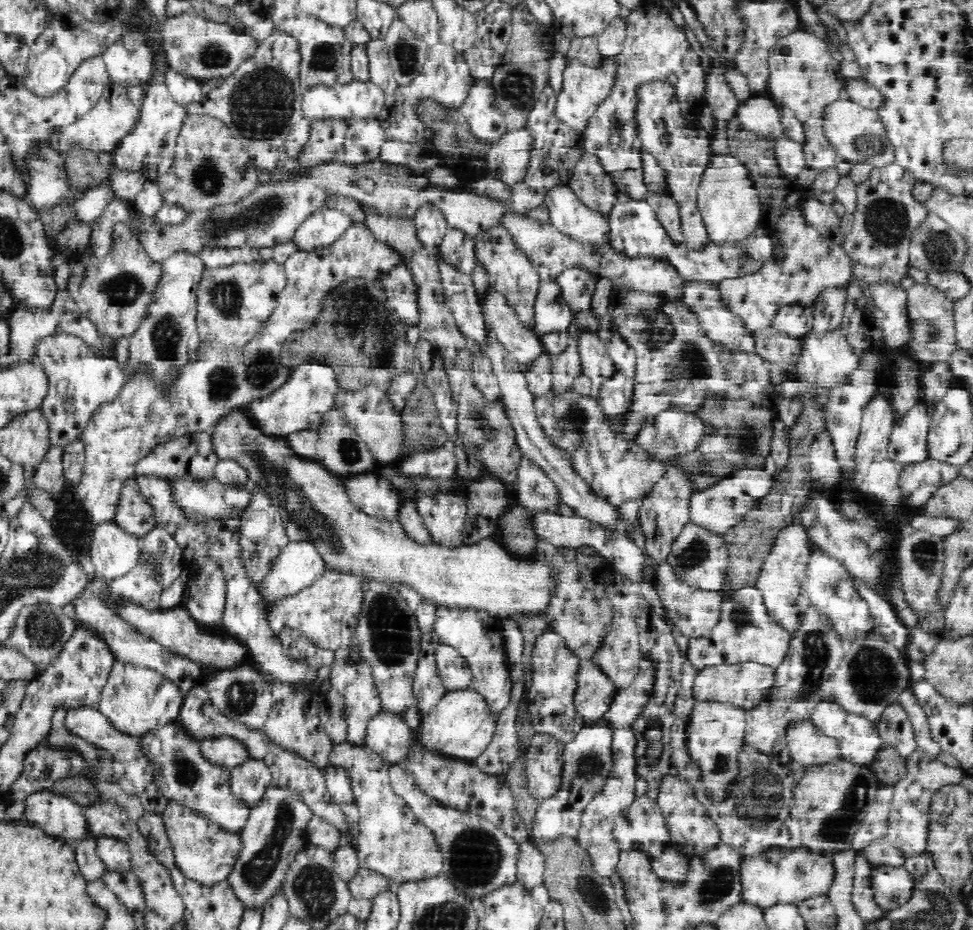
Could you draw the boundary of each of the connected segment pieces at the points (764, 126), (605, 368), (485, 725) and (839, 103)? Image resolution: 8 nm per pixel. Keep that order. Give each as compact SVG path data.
M752 95L747 102L740 104L736 116L744 129L754 134L775 139L784 134L780 106L771 98Z
M584 332L578 338L581 367L584 376L592 381L594 391L599 390L616 374L616 365L598 334Z
M472 688L447 692L422 720L420 742L434 753L474 762L490 744L500 714L492 712L486 699Z
M845 97L830 102L830 105L822 110L822 132L828 139L830 147L836 151L839 160L853 165L867 162L874 167L881 163L888 166L895 162L894 149L890 146L890 141L886 139L884 125L880 123L876 110L862 107Z

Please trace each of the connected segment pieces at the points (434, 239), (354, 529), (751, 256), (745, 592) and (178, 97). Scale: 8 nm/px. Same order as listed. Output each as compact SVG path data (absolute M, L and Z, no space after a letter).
M431 204L420 206L412 221L418 241L424 248L436 251L449 228L442 211Z
M233 409L228 416L218 420L212 432L214 449L220 459L232 459L246 467L250 483L264 487L272 499L272 506L278 509L286 534L290 541L313 544L324 561L325 570L340 574L353 574L364 580L374 580L388 587L406 587L418 594L424 601L436 606L476 608L508 619L514 614L544 615L548 600L554 588L554 579L549 568L541 560L517 557L509 553L500 542L492 538L482 539L469 545L447 547L432 543L414 541L396 519L380 519L358 512L347 500L339 476L326 470L316 461L308 461L294 454L282 437L262 434L255 428L241 409Z
M630 199L617 203L610 212L610 246L615 252L628 257L651 257L665 260L684 281L704 281L709 285L719 283L725 278L740 278L741 276L758 272L766 260L774 255L774 242L770 231L758 230L742 243L723 245L708 243L700 250L689 248L685 243L677 244L669 235L664 225L657 219L656 213L648 201L644 199Z
M742 586L734 592L722 591L718 625L706 636L689 640L688 658L698 670L726 664L758 662L777 669L786 659L791 633L770 617L763 595L755 586Z
M170 70L166 72L164 83L171 97L171 102L181 108L194 104L202 98L202 80L188 78Z

